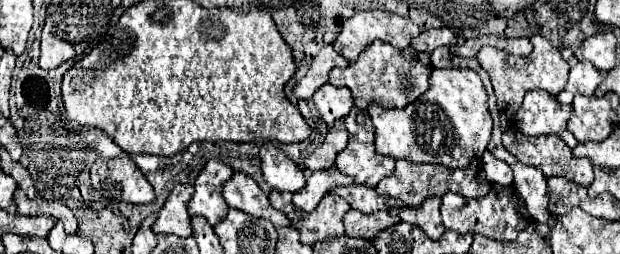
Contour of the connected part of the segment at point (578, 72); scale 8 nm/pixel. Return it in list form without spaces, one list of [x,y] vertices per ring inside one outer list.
[[[574,61],[570,67],[570,79],[568,85],[558,93],[558,101],[560,103],[572,103],[574,95],[594,95],[596,87],[600,85],[600,81],[604,79],[604,73],[598,71],[592,63],[580,63]]]

